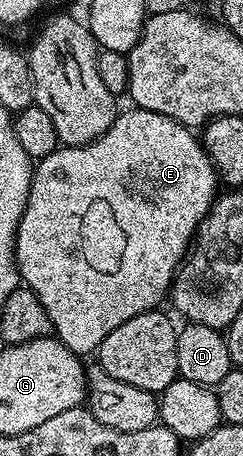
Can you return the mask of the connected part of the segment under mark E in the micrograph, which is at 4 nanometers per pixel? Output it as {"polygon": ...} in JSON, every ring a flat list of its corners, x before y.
{"polygon":[[129,107,129,112,121,111,116,121,94,142,82,146,57,146,46,158,42,158,32,170,32,181,26,198,26,210,18,222,16,231,16,269,20,271,23,287,28,288,42,302,46,314,52,323,52,331,57,340,61,340,70,351,77,354,95,353,101,342,110,334,110,330,118,330,122,322,130,322,143,312,159,309,165,303,172,287,172,278,180,267,185,256,194,244,199,226,212,208,212,201,217,199,218,177,212,160,204,152,203,143,193,129,179,124,166,114,154,114,154,110]]}

